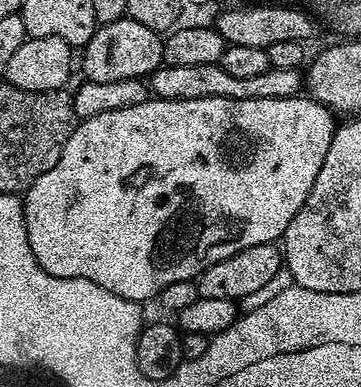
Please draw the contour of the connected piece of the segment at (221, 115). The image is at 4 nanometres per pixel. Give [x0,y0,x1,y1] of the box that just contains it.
[23,96,334,304]

